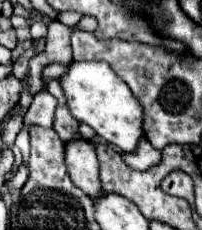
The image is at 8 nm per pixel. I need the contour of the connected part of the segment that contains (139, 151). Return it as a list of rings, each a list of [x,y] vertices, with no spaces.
[[[146,137],[138,143],[138,147],[136,147],[136,151],[132,153],[122,153],[122,161],[126,163],[126,165],[130,165],[132,169],[138,169],[138,171],[144,171],[144,169],[148,169],[148,167],[152,167],[152,165],[156,165],[158,161],[160,161],[160,151],[158,149],[154,149],[152,147],[152,143],[148,143],[146,141]]]

